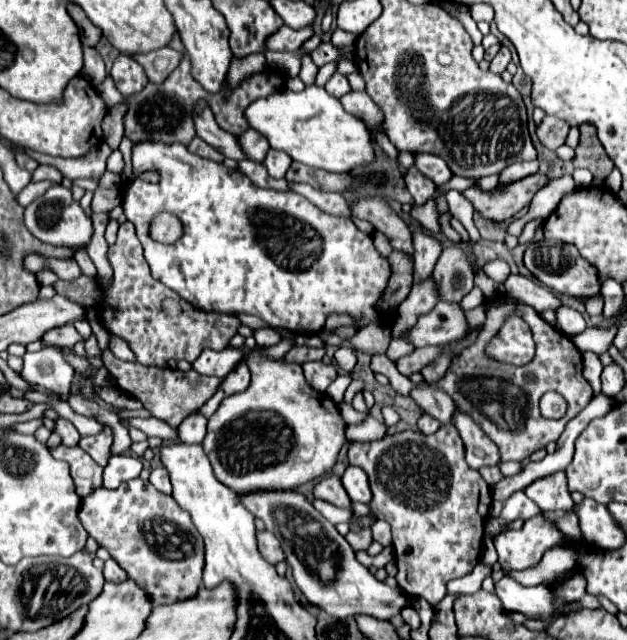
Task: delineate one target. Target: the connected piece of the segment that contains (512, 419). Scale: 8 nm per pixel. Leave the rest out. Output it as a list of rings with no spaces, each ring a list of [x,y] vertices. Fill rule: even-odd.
[[[503,300],[493,304],[487,312],[487,320],[477,342],[465,348],[451,362],[447,374],[439,382],[423,382],[425,386],[435,386],[447,392],[457,408],[477,420],[479,428],[499,446],[501,460],[527,460],[535,450],[545,448],[549,442],[557,440],[565,428],[565,424],[575,418],[593,398],[593,390],[589,382],[583,378],[583,362],[581,352],[573,344],[573,340],[561,334],[555,326],[547,324],[529,304],[517,300]],[[509,316],[523,318],[537,342],[537,352],[533,360],[525,366],[513,366],[491,358],[485,348],[495,338],[499,328],[505,324]],[[545,392],[557,392],[567,400],[567,412],[559,420],[543,418],[539,412],[539,400]]]

